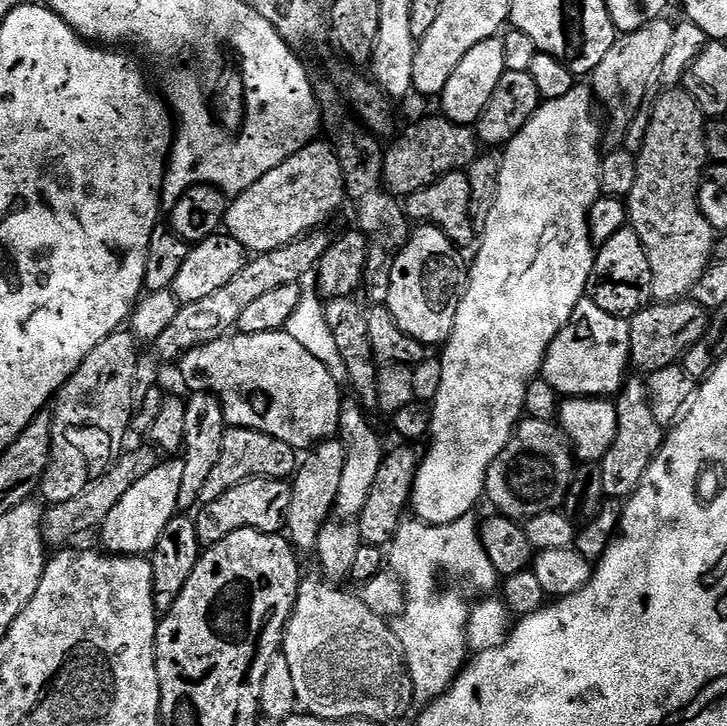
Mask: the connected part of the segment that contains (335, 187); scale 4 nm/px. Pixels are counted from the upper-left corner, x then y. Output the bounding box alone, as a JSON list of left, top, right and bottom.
[223,138,345,253]

